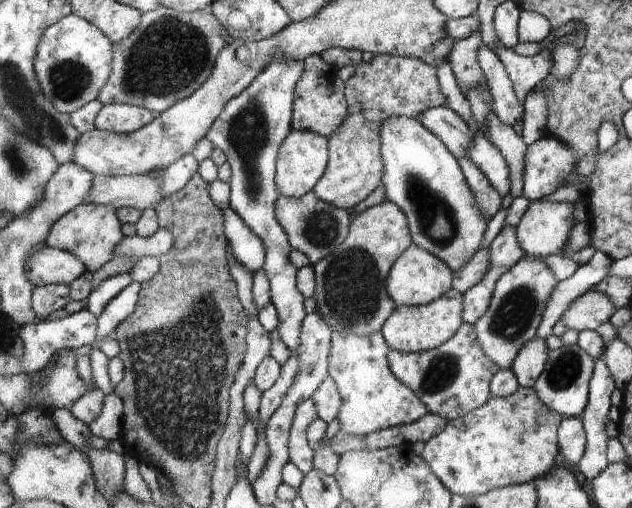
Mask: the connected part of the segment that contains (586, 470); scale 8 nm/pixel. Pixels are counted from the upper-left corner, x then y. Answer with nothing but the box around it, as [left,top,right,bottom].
[577,345,616,480]

